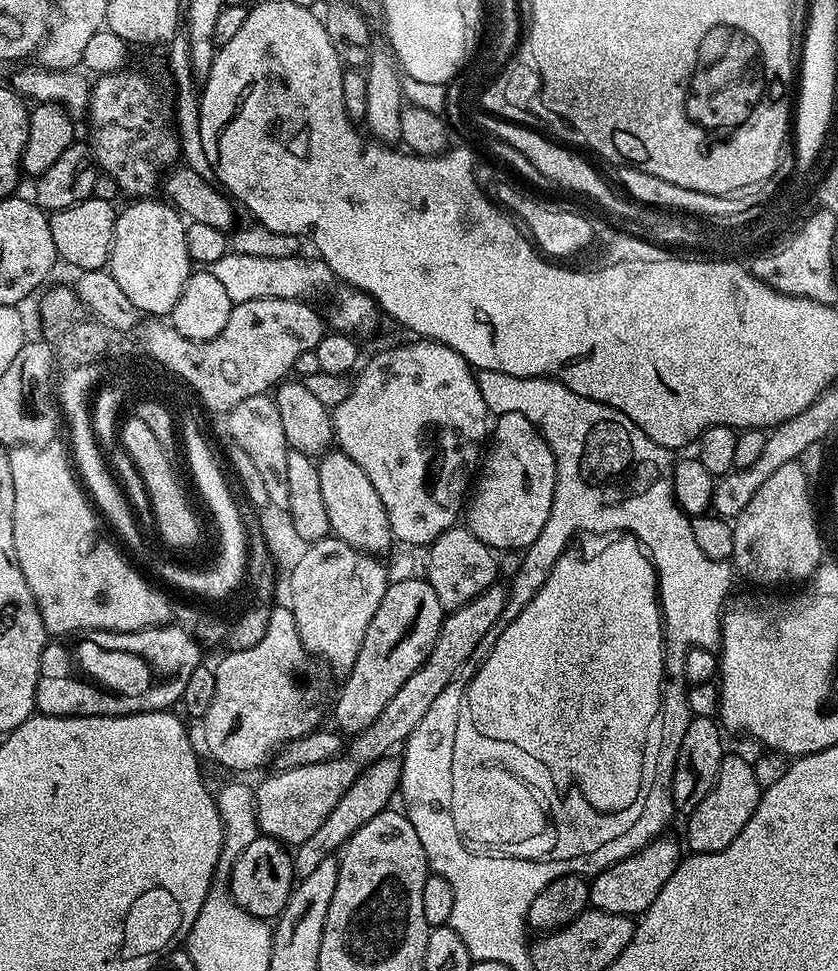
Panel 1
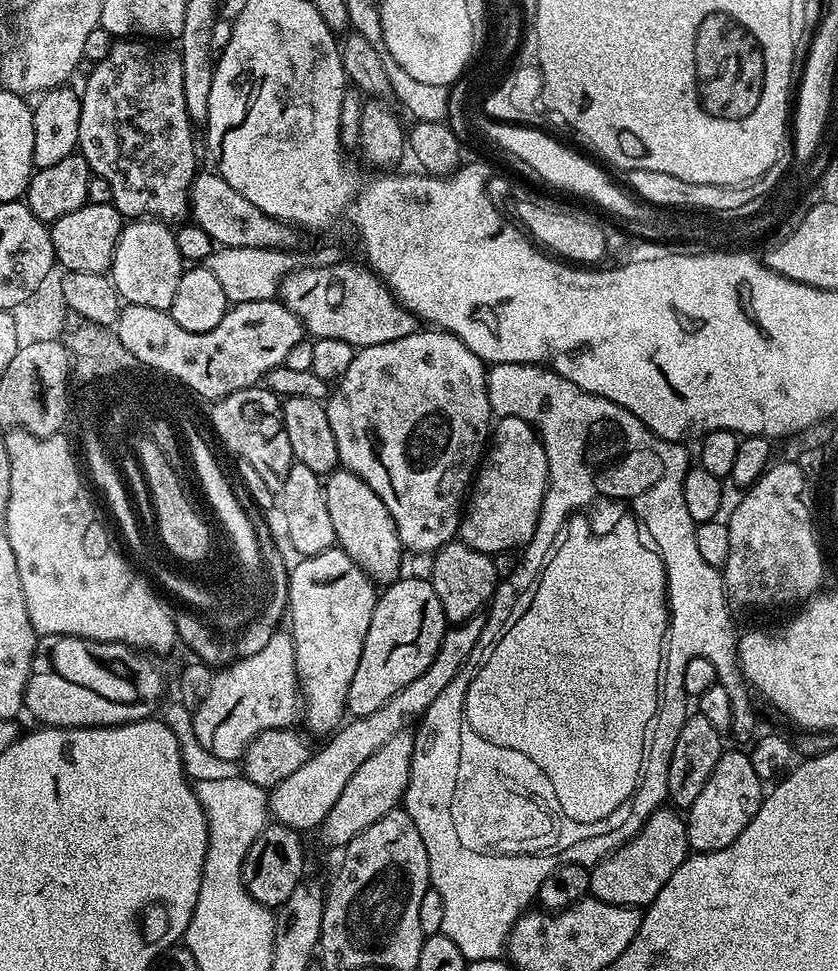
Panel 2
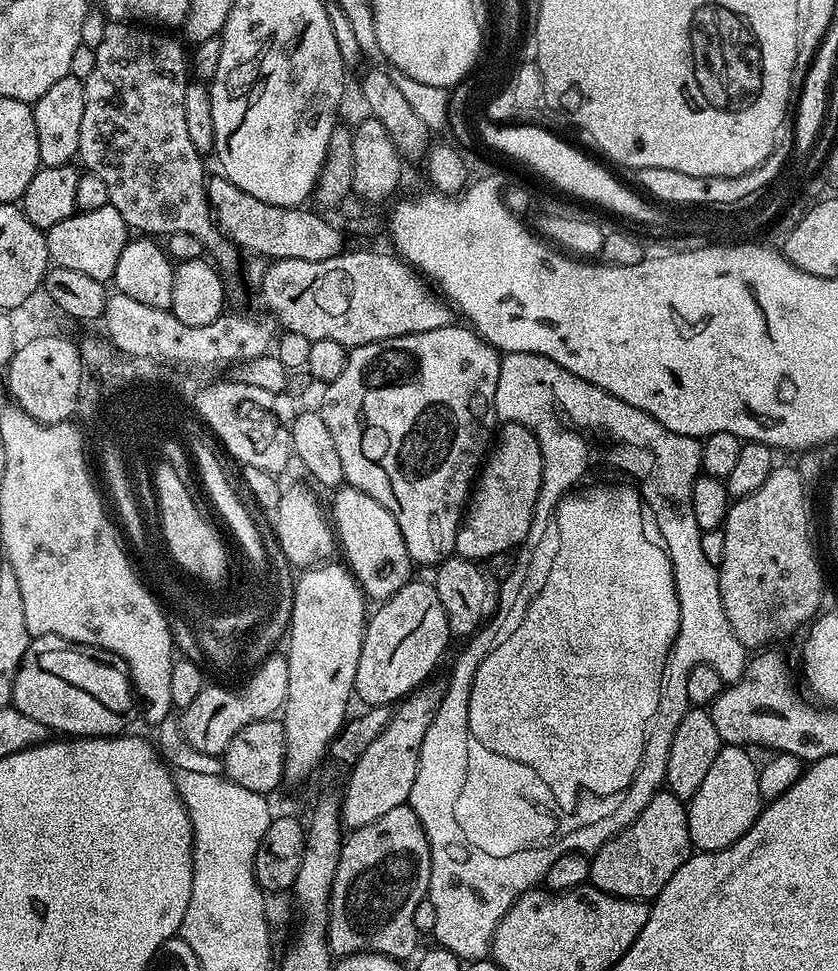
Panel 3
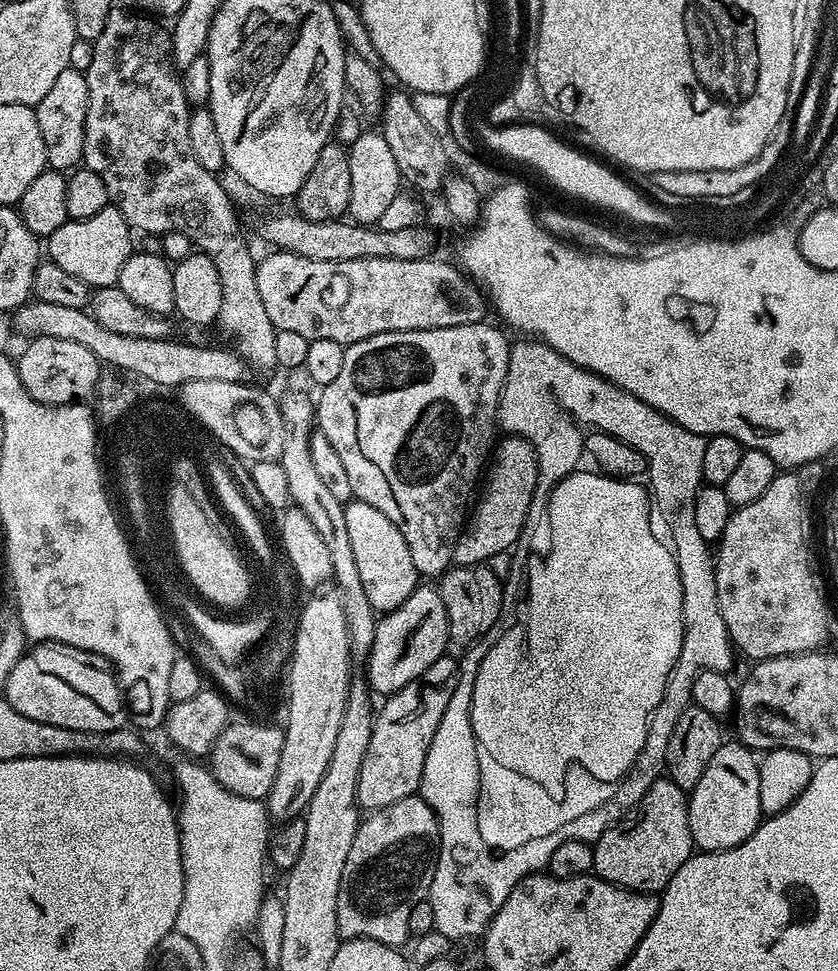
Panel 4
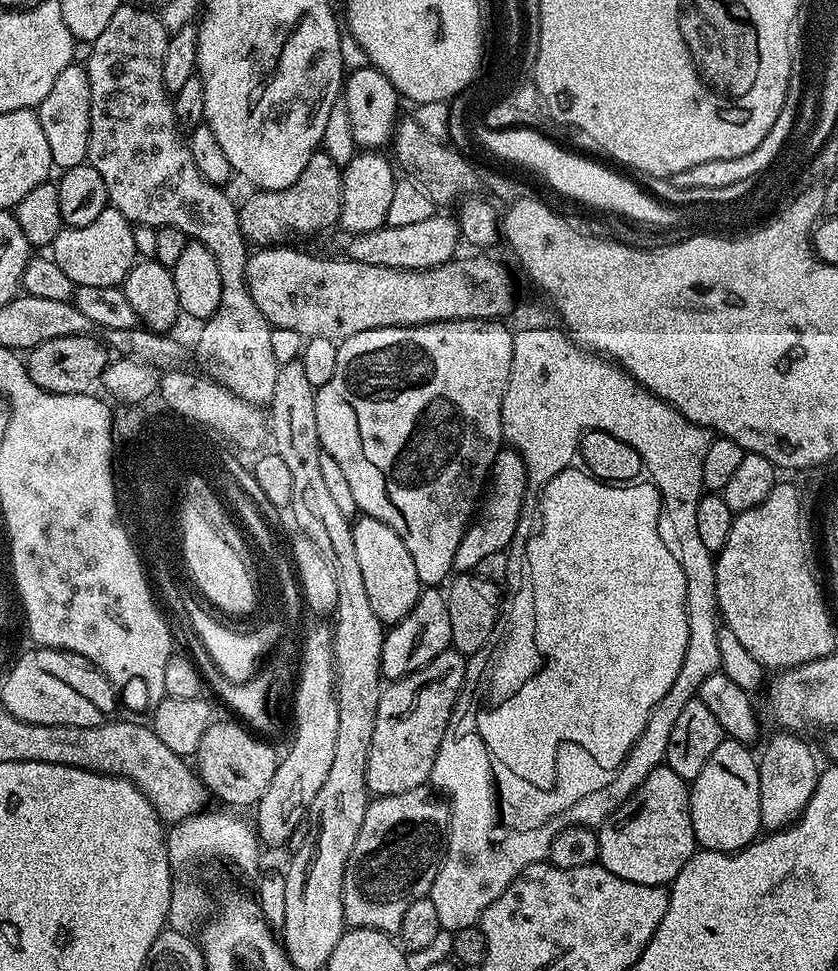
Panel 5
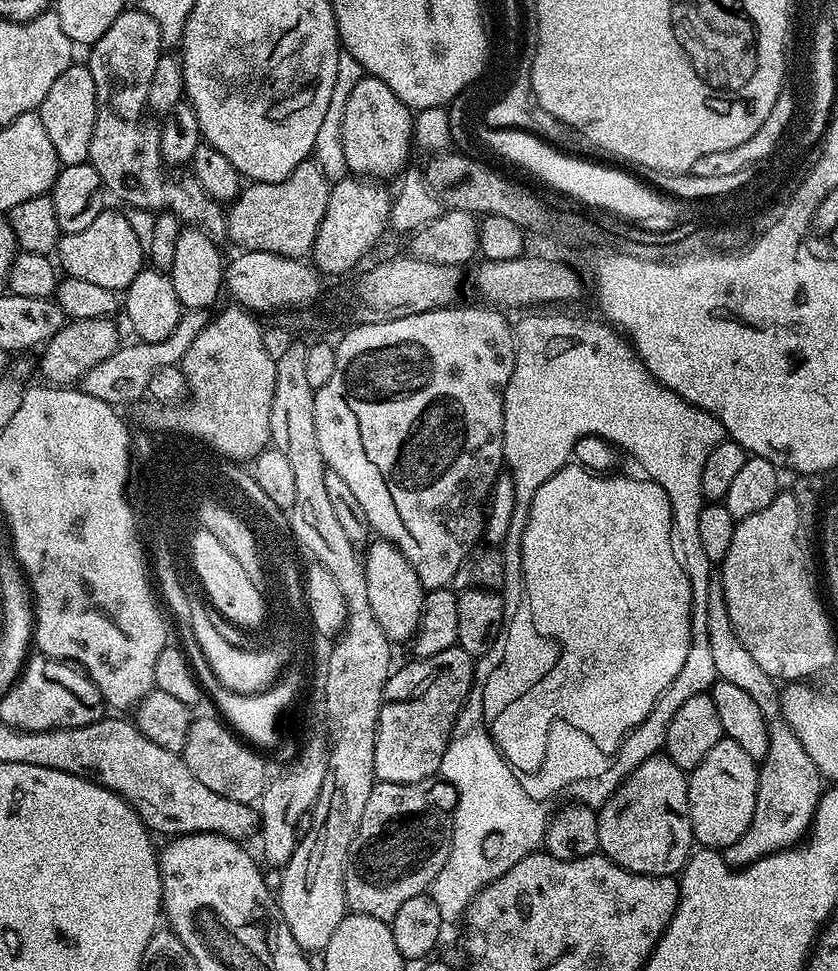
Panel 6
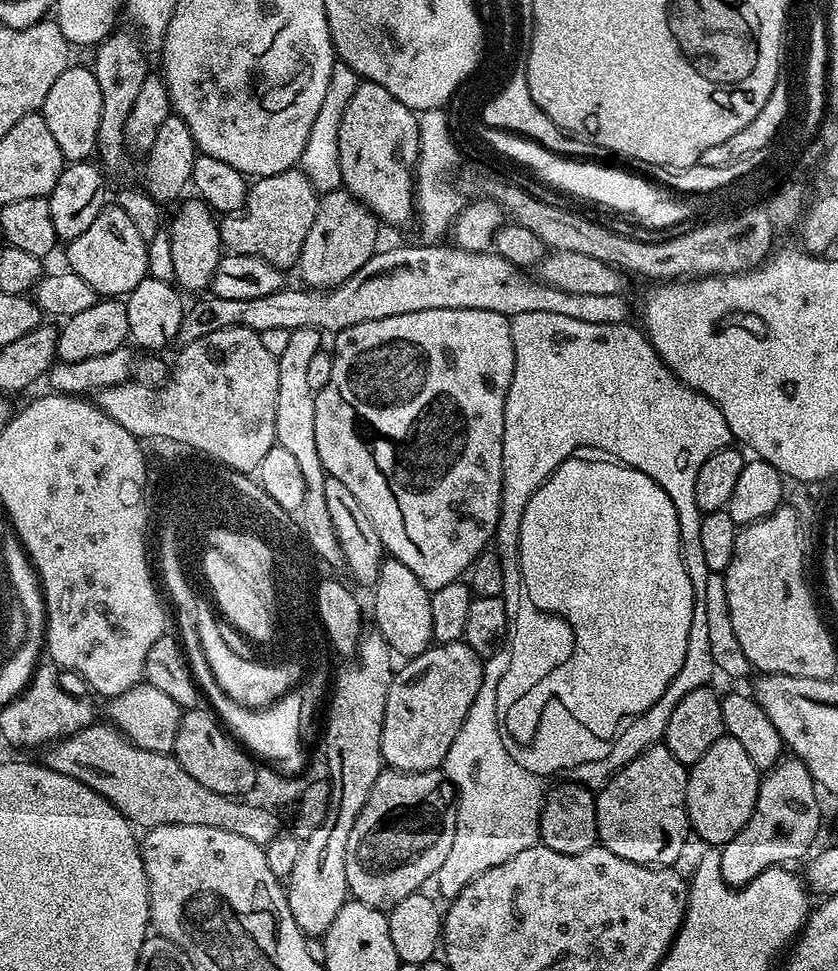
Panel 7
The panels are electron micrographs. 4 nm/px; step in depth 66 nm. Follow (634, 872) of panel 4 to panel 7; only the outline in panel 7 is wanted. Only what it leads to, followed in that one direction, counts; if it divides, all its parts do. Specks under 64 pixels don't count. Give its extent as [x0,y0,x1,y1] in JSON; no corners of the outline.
[595,743,690,866]

